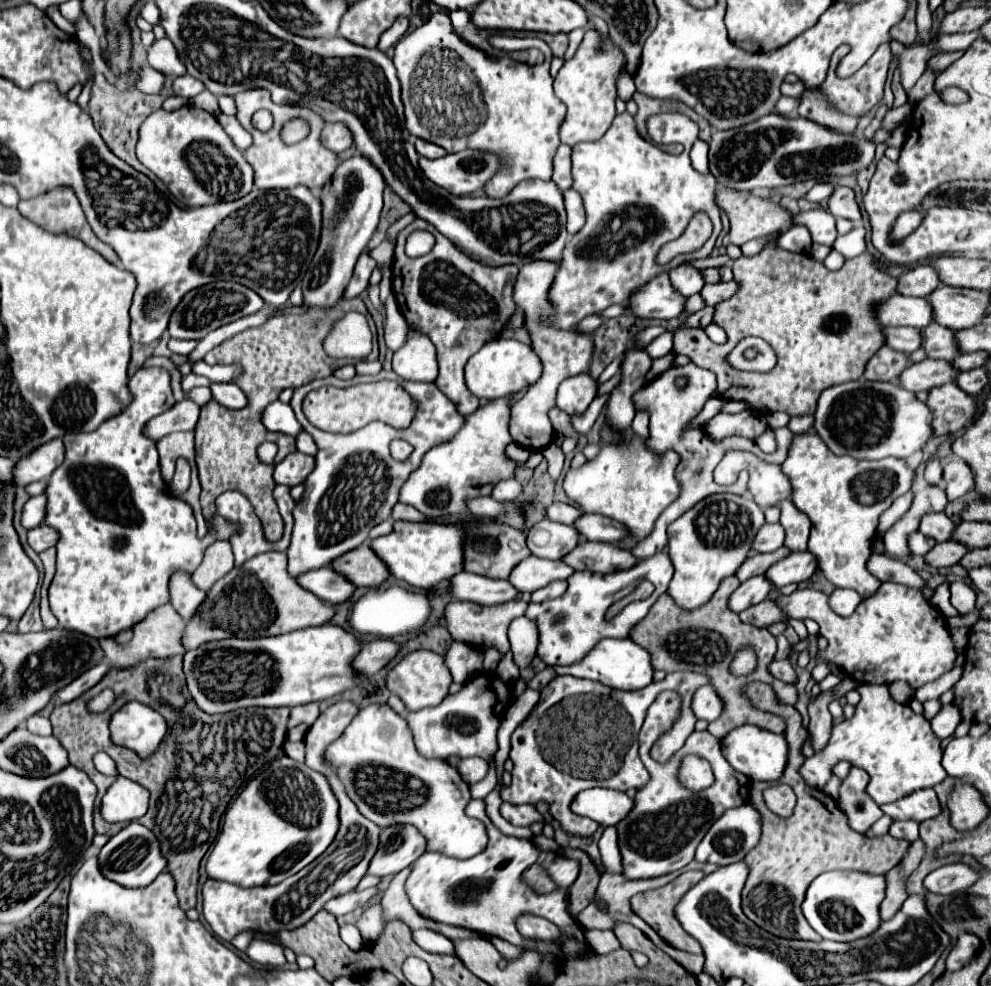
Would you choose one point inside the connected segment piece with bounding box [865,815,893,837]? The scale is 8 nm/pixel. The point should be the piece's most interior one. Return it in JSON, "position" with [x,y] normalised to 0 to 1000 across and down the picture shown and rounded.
{"position":[890,838]}

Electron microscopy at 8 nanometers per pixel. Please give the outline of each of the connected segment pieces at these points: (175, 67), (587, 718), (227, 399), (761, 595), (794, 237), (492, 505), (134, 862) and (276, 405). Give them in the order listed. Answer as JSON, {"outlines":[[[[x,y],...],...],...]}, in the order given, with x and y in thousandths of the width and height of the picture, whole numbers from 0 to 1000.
{"outlines":[[[[164,38],[164,40],[158,40],[150,52],[148,52],[148,64],[158,70],[160,74],[164,76],[173,76],[173,78],[181,78],[187,74],[187,68],[177,52],[177,46]]],[[[681,681],[675,683],[669,691],[653,695],[649,701],[621,701],[592,689],[560,687],[560,691],[556,691],[546,701],[546,709],[538,717],[536,725],[516,745],[514,768],[518,770],[520,778],[516,782],[516,794],[512,798],[506,796],[506,810],[516,816],[552,812],[556,816],[556,827],[566,833],[572,845],[598,847],[604,841],[604,835],[592,829],[578,827],[574,820],[578,808],[594,798],[613,798],[623,802],[651,798],[657,786],[645,770],[643,745],[649,735],[653,717],[671,699],[687,701],[689,705],[689,721],[685,725],[685,731],[681,731],[681,737],[677,737],[677,741],[673,741],[671,745],[671,770],[675,770],[691,756],[693,747],[701,741],[703,729],[697,723],[697,709],[705,697],[715,693],[717,691],[713,685]]],[[[213,388],[213,401],[221,411],[231,415],[243,415],[249,411],[247,399],[237,388]]],[[[764,583],[762,587],[754,587],[752,591],[748,591],[748,595],[738,603],[738,612],[736,616],[744,622],[748,622],[750,618],[768,612],[770,608],[774,608],[776,599],[780,599],[782,593],[772,585],[772,583]]],[[[802,228],[798,230],[794,236],[788,238],[786,248],[794,255],[802,255],[802,257],[812,257],[818,253],[818,234],[812,228]]],[[[479,504],[479,506],[471,506],[471,518],[475,522],[485,522],[485,524],[493,524],[493,522],[504,522],[504,518],[508,518],[508,512],[502,510],[497,504]]],[[[132,833],[126,837],[122,845],[114,847],[114,851],[110,851],[108,857],[102,861],[100,879],[106,885],[106,889],[114,891],[116,896],[128,900],[146,900],[166,881],[166,869],[160,863],[160,853],[156,851],[154,843],[138,833]]],[[[276,407],[270,411],[265,418],[264,427],[270,437],[290,439],[296,443],[302,441],[302,437],[306,435],[298,425],[296,415],[284,407]]]]}

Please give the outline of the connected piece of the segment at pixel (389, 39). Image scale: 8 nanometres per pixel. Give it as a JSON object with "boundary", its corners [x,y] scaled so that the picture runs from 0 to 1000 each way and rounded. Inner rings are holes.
{"boundary":[[[401,19],[401,23],[399,23],[397,27],[393,27],[393,29],[384,35],[380,50],[391,52],[395,46],[399,46],[399,44],[411,33],[411,27],[413,27],[413,19]]]}

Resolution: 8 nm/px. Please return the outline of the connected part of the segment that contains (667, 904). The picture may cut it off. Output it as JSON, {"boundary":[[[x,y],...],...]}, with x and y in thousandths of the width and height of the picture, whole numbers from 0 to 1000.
{"boundary":[[[661,902],[641,908],[637,912],[637,922],[675,958],[681,958],[683,962],[691,962],[695,967],[707,967],[707,958],[703,956],[703,952],[687,940],[681,928],[683,912],[673,912],[673,906],[675,902]]]}

